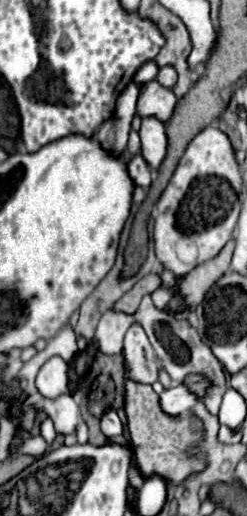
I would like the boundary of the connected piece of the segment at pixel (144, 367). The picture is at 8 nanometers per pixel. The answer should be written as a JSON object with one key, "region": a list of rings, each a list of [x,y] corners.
{"region":[[[132,325],[124,337],[124,361],[130,369],[126,377],[136,383],[154,383],[158,379],[158,361],[154,349],[140,325]]]}

